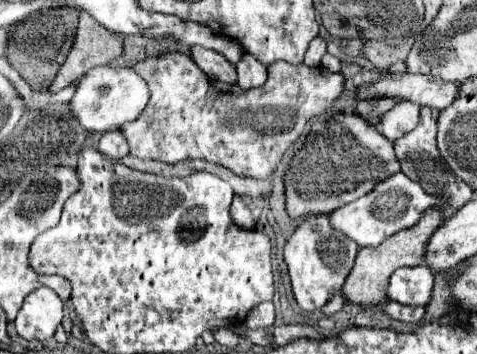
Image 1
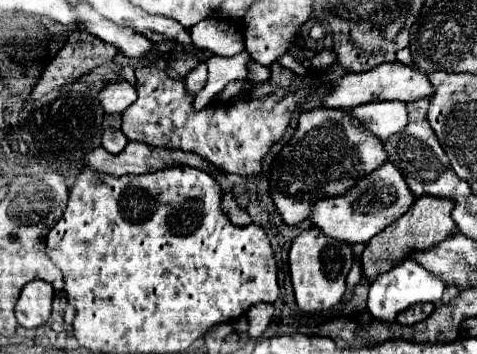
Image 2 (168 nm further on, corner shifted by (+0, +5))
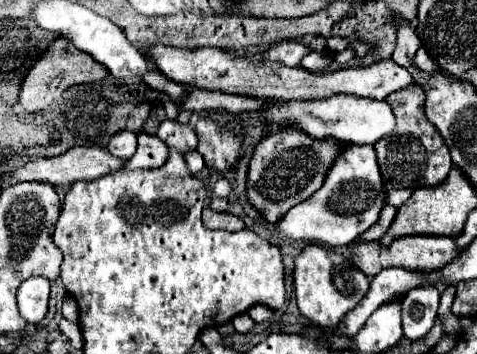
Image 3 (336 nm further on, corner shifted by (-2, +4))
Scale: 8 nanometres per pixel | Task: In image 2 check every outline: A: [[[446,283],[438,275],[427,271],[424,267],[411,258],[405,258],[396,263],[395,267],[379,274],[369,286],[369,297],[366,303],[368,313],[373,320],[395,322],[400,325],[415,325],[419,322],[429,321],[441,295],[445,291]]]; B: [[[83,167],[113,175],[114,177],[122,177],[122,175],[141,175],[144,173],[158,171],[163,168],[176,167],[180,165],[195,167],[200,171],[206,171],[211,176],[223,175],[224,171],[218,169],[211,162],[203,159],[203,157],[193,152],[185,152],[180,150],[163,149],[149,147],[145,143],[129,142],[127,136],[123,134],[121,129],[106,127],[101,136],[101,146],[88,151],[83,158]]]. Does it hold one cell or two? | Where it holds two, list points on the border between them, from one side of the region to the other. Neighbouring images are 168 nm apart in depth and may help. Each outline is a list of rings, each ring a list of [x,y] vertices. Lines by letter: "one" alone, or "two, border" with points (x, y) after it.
A: two, border (436, 305), (428, 301), (417, 302), (402, 310), (396, 316), (396, 320)
B: two, border (129, 142), (118, 153), (114, 154), (101, 146)

